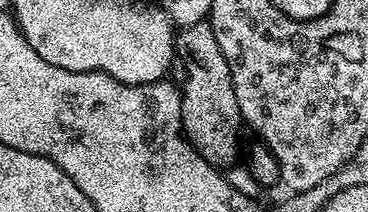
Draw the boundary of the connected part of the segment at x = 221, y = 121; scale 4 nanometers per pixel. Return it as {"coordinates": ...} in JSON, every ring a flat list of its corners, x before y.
{"coordinates":[[211,22,196,23,193,27,181,30,178,43,184,46,184,59,188,62,188,80,182,83,182,121,184,134,194,145,194,149,203,159,224,169,240,155,240,127,242,116,238,97,234,93,234,81,230,65,218,45,218,37]]}

